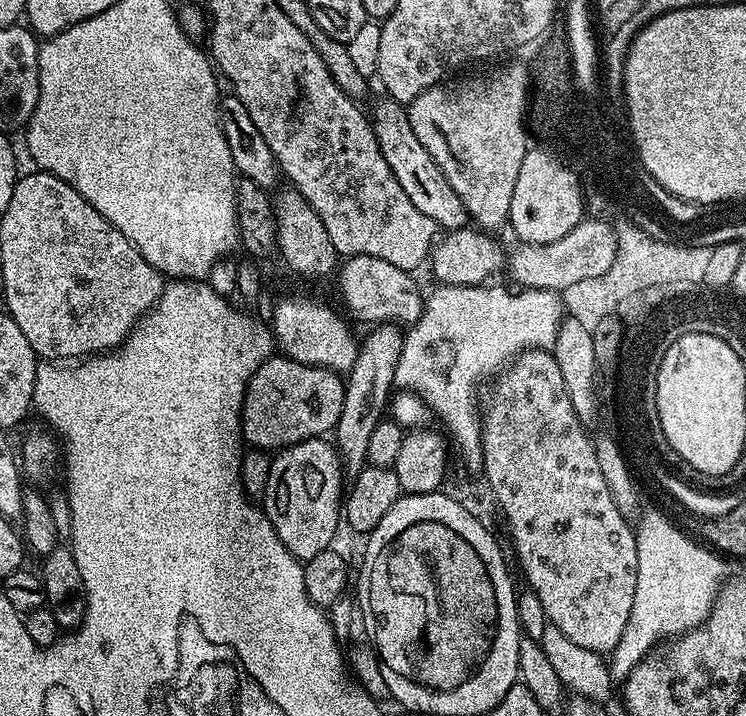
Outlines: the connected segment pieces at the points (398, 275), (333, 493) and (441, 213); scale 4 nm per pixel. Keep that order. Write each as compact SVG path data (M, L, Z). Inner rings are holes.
M350 256L339 265L340 296L344 304L360 320L365 320L368 326L377 324L390 324L395 322L400 326L411 326L418 322L418 318L424 309L425 297L420 296L420 288L412 281L409 273L403 272L398 266L390 266L390 262L382 262L382 258L370 258L369 256Z
M324 438L290 446L273 459L262 507L278 538L297 560L308 561L333 547L336 527L342 524L340 480L340 457L336 455L335 447Z
M381 95L376 104L376 117L371 117L370 123L378 138L378 146L382 150L382 158L386 158L386 166L394 170L394 178L398 178L398 186L402 186L406 198L414 202L414 207L422 210L426 218L434 218L437 229L451 230L463 228L469 223L470 217L460 195L450 186L446 174L430 158L430 150L418 142L418 134L414 134L414 126L410 126L410 118L405 105L399 104L391 96Z

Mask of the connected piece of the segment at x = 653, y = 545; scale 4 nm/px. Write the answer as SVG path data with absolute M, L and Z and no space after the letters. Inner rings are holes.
M645 509L637 521L638 566L634 603L622 638L608 658L615 679L627 679L634 666L640 664L660 640L675 638L699 628L712 613L715 600L727 581L727 561L677 528L665 513L663 515L658 510Z

